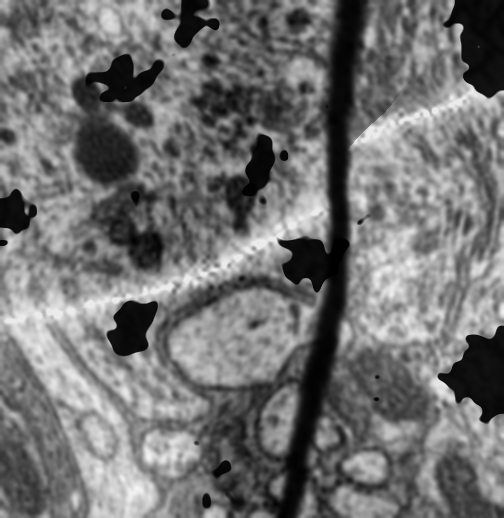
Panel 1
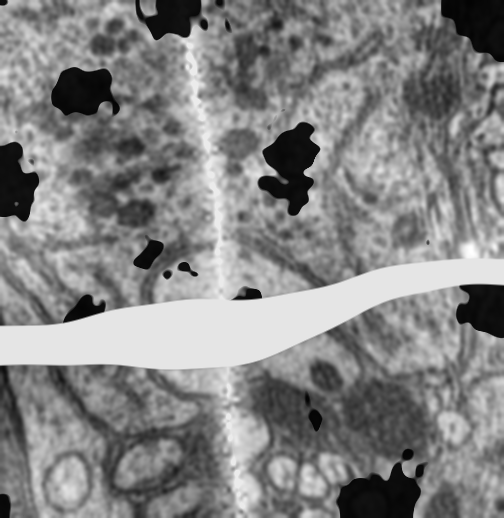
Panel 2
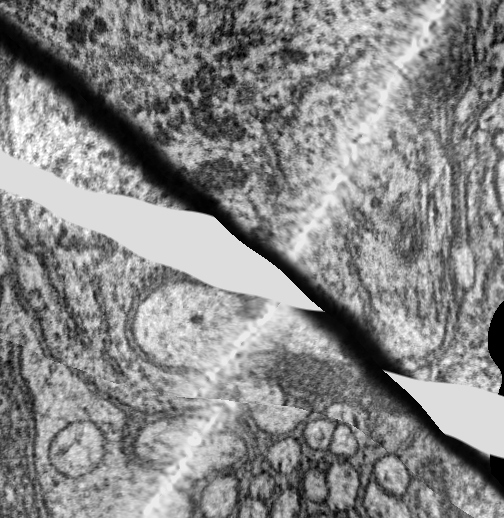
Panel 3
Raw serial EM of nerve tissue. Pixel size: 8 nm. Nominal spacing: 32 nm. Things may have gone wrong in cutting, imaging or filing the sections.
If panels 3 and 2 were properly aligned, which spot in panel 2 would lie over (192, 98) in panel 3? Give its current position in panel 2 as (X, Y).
(230, 68)

